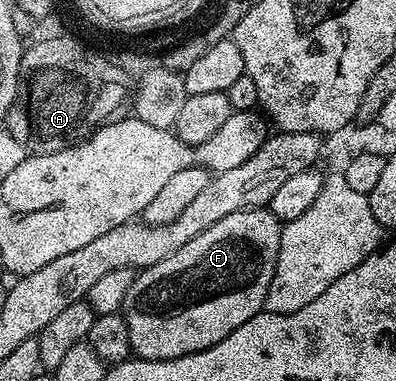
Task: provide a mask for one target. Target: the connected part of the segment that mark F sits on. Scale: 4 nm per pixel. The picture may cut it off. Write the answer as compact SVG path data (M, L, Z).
M267 208L234 212L230 216L226 216L226 220L218 220L218 224L214 224L214 228L206 228L206 232L202 232L202 236L194 236L194 240L190 240L190 244L182 244L182 248L178 248L178 252L174 252L174 256L166 256L166 260L158 260L158 264L143 267L130 284L130 292L126 292L126 300L122 307L122 313L126 320L126 332L130 332L133 355L137 359L174 360L178 356L202 352L206 348L218 344L218 340L226 340L226 336L230 336L230 332L234 332L234 328L242 328L242 324L246 324L246 320L261 313L264 310L264 301L268 295L278 260L281 229L282 223Z

